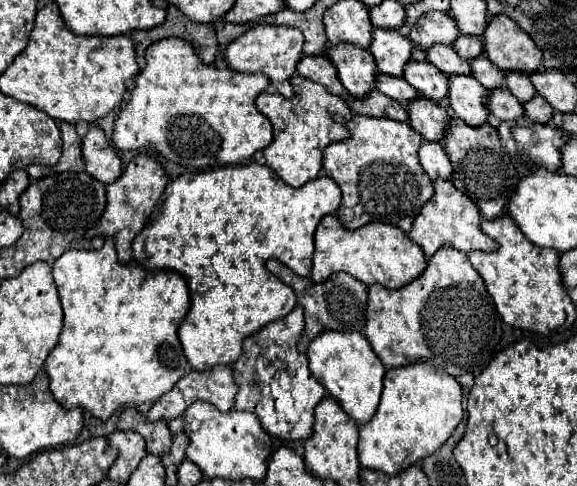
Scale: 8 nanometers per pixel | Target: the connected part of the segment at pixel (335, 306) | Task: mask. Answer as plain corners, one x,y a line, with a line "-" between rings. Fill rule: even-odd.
269,260
267,262
267,270
271,274
275,274
281,282
285,282
287,286
291,286
297,294
297,302
303,306
305,310
305,330
299,342
299,350
307,352
309,342
319,336
325,330
339,330
339,332
361,332
365,330
365,310
367,310
367,286
363,282
359,282
357,278
345,274
345,272
337,272
331,274
325,282
315,284
311,278
301,278
297,276
293,270
289,270
285,264
281,264
279,260
-
343,310
345,310
345,322
343,322

